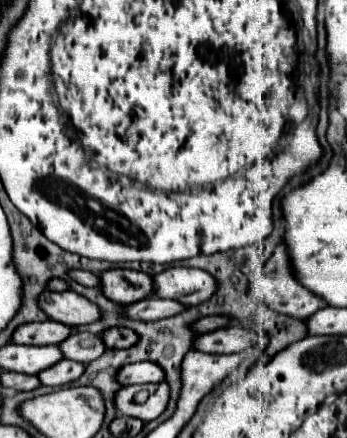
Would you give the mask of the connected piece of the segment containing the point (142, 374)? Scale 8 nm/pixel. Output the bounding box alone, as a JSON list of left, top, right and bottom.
[116,362,164,386]

